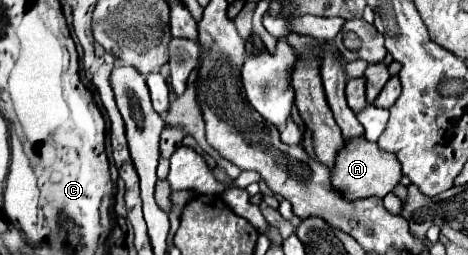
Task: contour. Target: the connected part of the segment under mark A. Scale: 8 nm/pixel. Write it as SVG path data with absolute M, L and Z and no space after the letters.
M364 137L346 141L344 149L338 153L336 167L332 169L332 183L336 189L340 189L348 199L358 197L384 197L394 189L394 185L400 181L402 169L398 165L398 157L394 153L382 151L376 143L366 141Z

